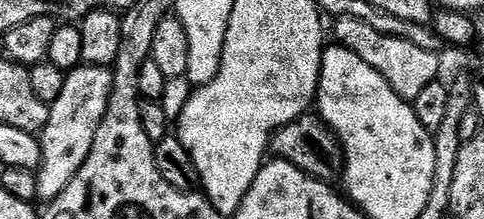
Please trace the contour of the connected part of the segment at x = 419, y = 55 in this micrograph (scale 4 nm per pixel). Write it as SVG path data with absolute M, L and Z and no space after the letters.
M337 18L335 41L344 46L350 52L362 56L370 68L374 68L398 92L398 96L406 99L417 98L424 89L426 84L437 81L440 74L440 54L435 50L418 48L418 44L410 44L410 40L398 40L394 36L386 36L382 32L374 32L370 24L359 22L353 18Z

